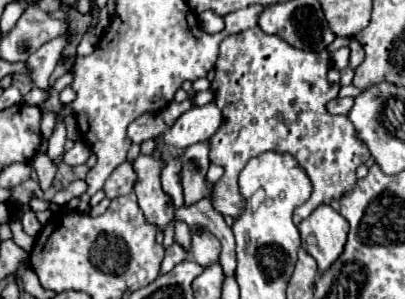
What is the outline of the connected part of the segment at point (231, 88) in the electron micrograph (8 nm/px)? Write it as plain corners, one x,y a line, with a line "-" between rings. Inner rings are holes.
252,27
230,35
220,43
220,55
216,61
216,77
210,85
214,91
214,103
220,107
224,115
224,123
220,125
218,133
210,139
210,161
214,165
224,167
224,175
216,183
212,205
218,213
240,217
246,203
238,187
238,175
250,157
262,155
266,151
286,151
296,157
300,167
306,169
314,191
310,199
294,211
294,223
298,225
304,221
316,207
328,205
332,199
342,199
356,187
356,169
358,165
370,159
370,151
364,141
358,139
358,133
346,115
330,115
326,105
328,101
338,97
340,83
330,83
326,77
328,65
328,51
304,51
296,49
284,39
276,35
266,35
260,27

